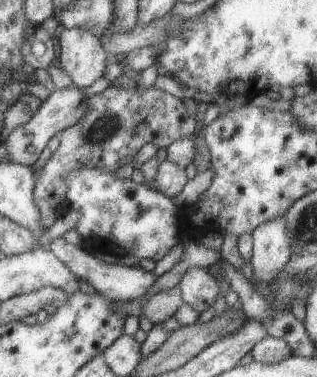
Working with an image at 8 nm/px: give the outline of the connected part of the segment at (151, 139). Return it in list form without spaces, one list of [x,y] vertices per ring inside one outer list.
[[[123,53],[115,55],[117,63],[121,65],[121,75],[101,93],[87,99],[89,105],[85,115],[61,131],[58,147],[44,165],[39,169],[36,168],[37,161],[29,165],[33,173],[33,203],[39,209],[39,223],[43,229],[49,229],[57,218],[70,212],[64,199],[67,173],[75,173],[88,165],[113,172],[132,161],[145,143],[152,143],[157,149],[165,149],[173,141],[191,137],[200,129],[197,116],[187,113],[178,96],[165,93],[154,85],[141,89],[138,85],[140,73],[127,67],[123,57]]]

